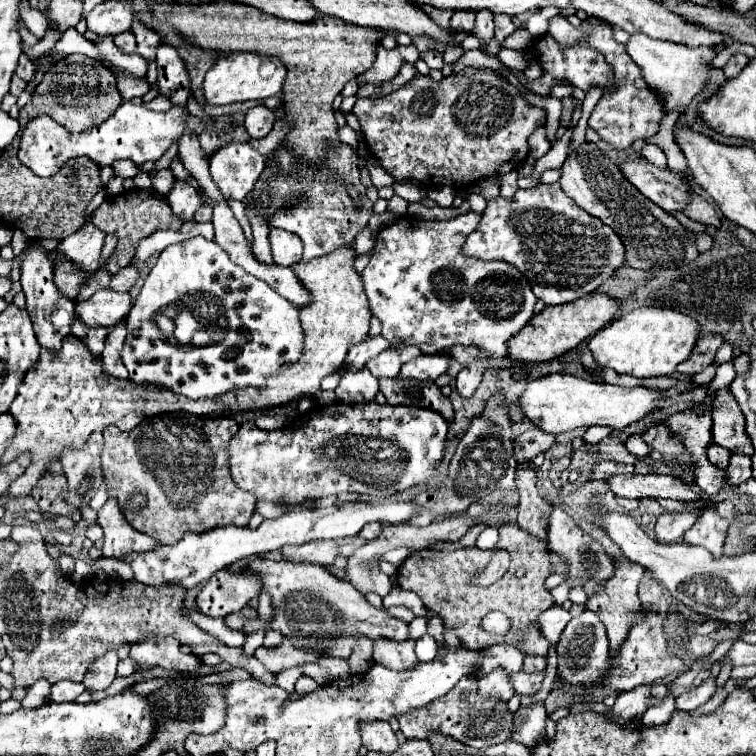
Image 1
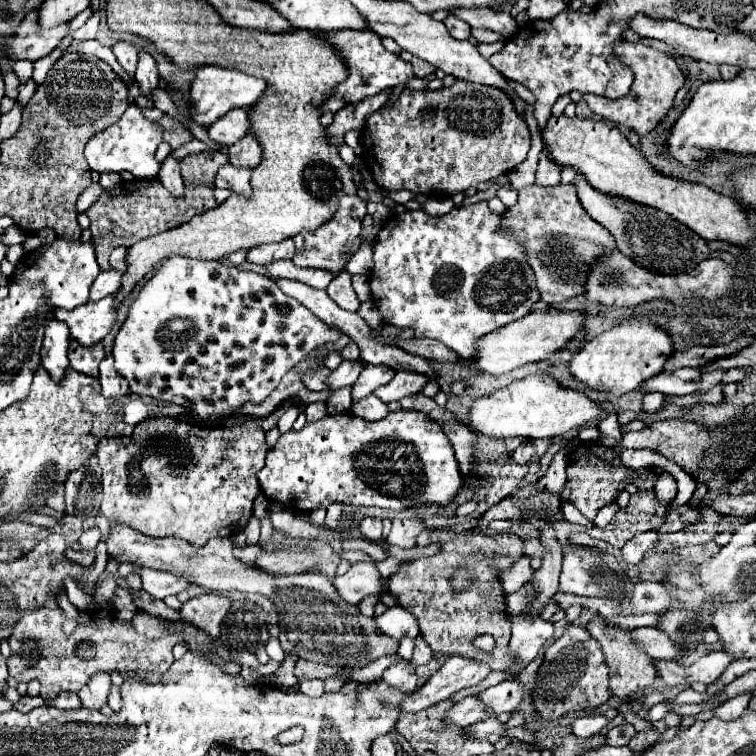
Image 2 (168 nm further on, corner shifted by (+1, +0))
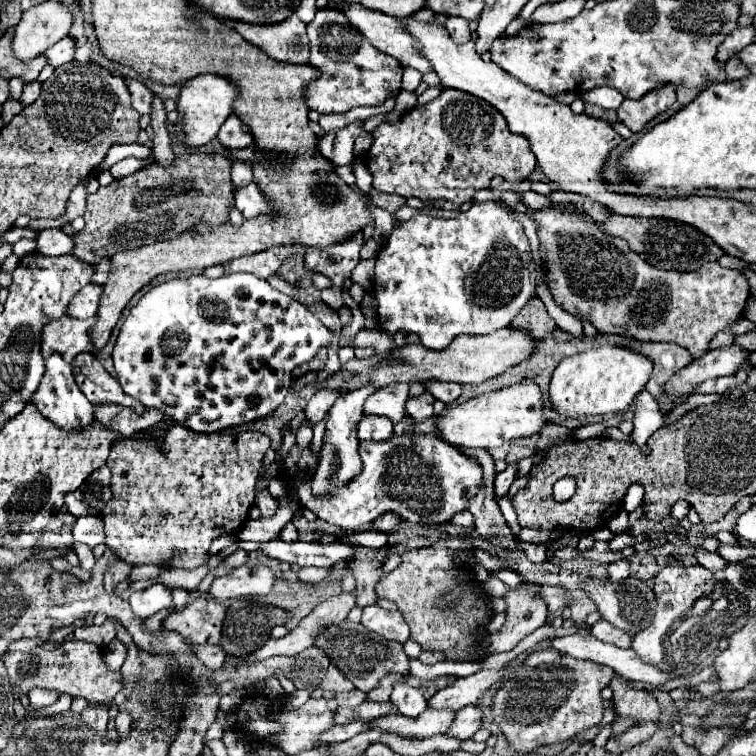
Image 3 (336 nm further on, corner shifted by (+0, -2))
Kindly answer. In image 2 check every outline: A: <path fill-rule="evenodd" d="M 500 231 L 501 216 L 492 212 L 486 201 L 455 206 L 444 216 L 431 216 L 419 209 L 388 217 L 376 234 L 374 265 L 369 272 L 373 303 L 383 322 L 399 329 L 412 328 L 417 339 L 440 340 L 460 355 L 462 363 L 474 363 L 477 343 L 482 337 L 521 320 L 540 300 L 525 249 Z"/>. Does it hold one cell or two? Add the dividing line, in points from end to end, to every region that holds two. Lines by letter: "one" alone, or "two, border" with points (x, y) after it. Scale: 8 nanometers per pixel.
A: one

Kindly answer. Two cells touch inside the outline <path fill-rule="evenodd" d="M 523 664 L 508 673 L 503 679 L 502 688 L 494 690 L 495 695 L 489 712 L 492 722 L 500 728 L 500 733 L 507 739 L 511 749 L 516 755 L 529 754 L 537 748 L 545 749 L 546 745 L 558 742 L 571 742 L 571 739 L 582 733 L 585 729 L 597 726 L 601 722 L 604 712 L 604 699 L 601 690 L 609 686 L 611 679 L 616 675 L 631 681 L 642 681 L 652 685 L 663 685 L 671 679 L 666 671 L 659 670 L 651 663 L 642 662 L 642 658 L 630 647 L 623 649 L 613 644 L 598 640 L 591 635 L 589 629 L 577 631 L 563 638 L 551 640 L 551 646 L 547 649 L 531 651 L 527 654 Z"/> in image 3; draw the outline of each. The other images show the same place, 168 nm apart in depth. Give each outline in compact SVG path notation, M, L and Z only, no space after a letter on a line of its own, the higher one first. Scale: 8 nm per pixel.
M589 629L584 631L577 631L576 633L563 638L555 638L551 640L550 648L557 650L557 652L572 658L578 658L582 661L591 661L599 665L609 666L613 669L615 675L631 681L642 681L651 683L652 685L663 685L671 679L671 676L666 671L659 670L658 667L652 666L651 663L642 662L642 658L636 654L630 647L623 649L613 644L608 644L598 640L591 635Z
M552 648L531 651L523 664L508 673L495 695L489 712L516 755L571 739L585 729L597 726L604 712L601 690L609 686L615 672L609 666L566 656Z

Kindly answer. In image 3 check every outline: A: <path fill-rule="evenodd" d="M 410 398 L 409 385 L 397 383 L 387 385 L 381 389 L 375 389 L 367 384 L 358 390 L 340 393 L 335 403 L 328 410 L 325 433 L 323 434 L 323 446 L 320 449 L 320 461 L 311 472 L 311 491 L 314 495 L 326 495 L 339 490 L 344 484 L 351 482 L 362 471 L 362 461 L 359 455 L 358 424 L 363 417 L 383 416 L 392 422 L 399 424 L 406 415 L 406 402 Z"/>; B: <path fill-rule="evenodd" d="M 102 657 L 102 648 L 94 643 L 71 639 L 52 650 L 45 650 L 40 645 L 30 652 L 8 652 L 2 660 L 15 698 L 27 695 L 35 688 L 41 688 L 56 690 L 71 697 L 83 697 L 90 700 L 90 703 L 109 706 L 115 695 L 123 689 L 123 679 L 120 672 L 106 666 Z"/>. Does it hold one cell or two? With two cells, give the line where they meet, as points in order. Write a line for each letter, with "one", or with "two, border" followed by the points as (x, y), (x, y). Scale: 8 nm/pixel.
A: two, border (376, 389), (362, 404), (362, 414), (364, 416)
B: one

